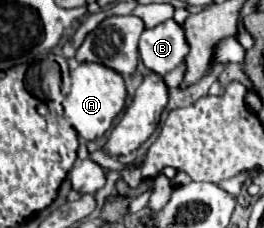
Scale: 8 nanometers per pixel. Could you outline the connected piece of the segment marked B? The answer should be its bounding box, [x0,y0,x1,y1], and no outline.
[139,18,187,74]

